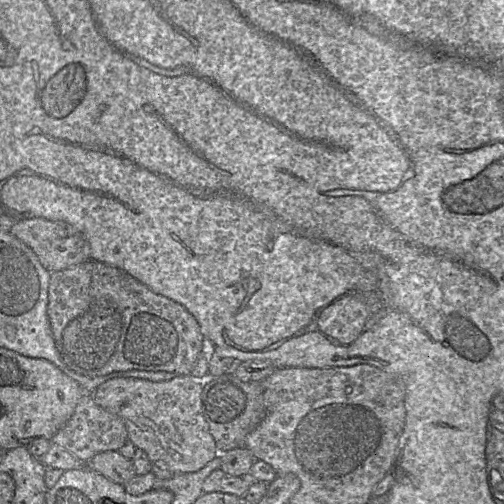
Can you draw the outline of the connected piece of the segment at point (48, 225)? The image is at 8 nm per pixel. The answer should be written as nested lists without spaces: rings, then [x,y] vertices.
[[[30,218],[16,221],[10,233],[25,243],[50,273],[61,271],[91,260],[90,246],[84,236],[71,224],[45,218]]]

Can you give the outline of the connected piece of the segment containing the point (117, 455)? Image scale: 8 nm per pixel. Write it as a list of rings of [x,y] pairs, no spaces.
[[[118,451],[97,454],[83,464],[123,486],[128,485],[137,476],[134,463]]]

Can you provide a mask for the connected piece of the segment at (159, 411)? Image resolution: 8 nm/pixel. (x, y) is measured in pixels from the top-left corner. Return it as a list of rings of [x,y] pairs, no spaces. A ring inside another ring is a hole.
[[[191,375],[177,376],[168,382],[152,382],[129,377],[106,381],[92,396],[101,408],[123,420],[129,440],[150,457],[153,474],[161,479],[173,479],[200,471],[218,455],[215,438],[204,415],[203,389],[201,382]]]

